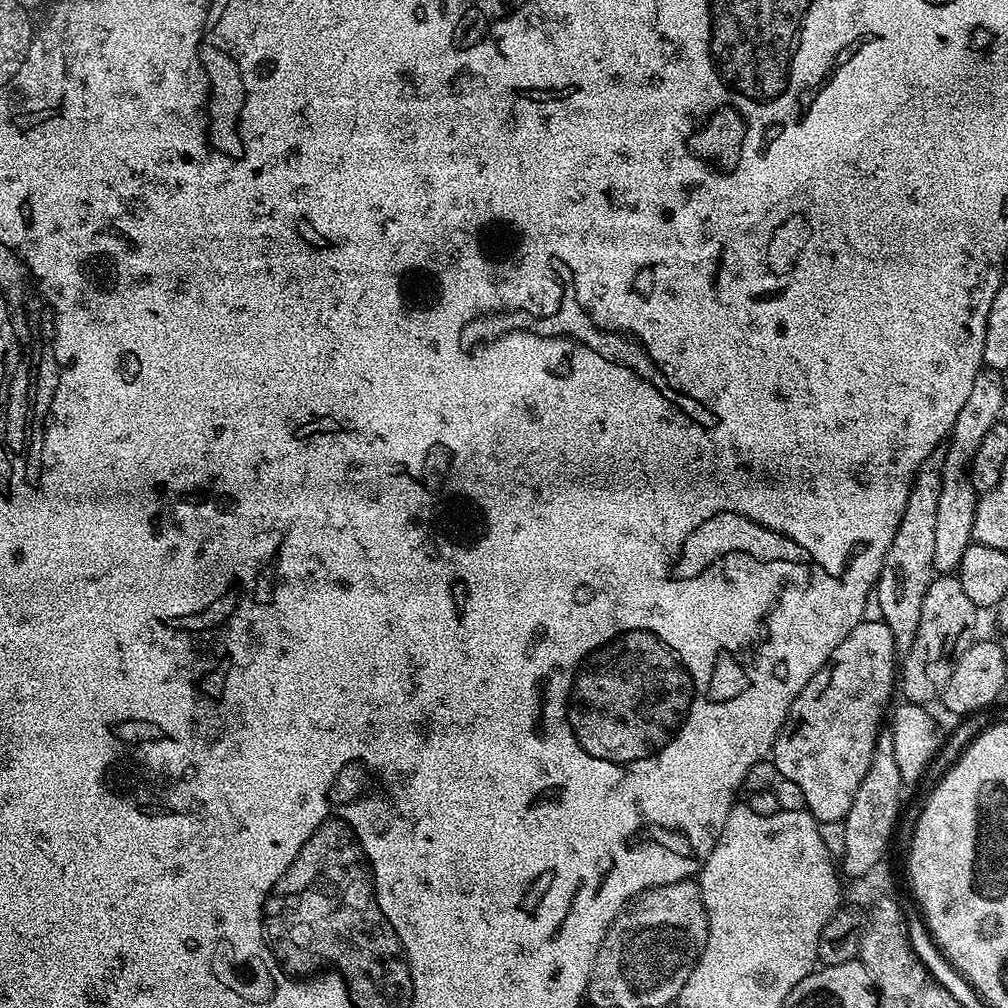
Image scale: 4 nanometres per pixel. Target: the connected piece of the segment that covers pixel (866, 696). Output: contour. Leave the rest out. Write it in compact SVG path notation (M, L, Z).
M861 620L850 634L830 654L826 666L814 674L814 678L798 694L786 722L780 727L776 740L772 743L770 759L780 771L781 777L795 782L806 797L806 809L821 824L843 821L844 815L854 806L854 794L858 794L858 786L862 786L862 778L866 778L866 770L870 770L870 762L874 758L876 740L882 731L880 719L885 719L889 711L888 699L892 696L892 688L898 684L898 653L894 634L890 634L890 626L883 620L866 622Z

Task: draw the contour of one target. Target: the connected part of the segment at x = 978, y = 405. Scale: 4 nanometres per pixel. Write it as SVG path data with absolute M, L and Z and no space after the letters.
M981 370L978 378L974 378L974 387L970 389L962 410L958 410L958 418L954 418L954 426L944 448L942 494L938 494L938 519L934 525L934 569L937 573L948 574L959 569L962 554L966 554L968 545L973 543L972 527L976 517L978 493L970 482L968 471L982 437L988 433L990 426L1001 419L1004 392L1006 385L1002 382L999 371Z

